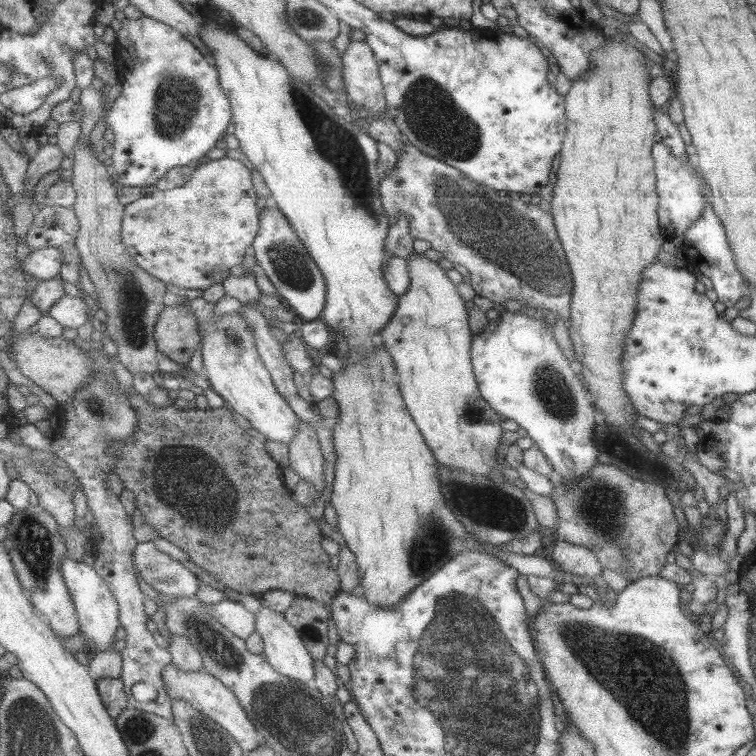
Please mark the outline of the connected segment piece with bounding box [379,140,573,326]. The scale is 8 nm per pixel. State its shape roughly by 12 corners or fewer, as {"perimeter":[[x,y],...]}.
{"perimeter":[[409,140],[381,197],[393,226],[475,294],[569,325],[550,212]]}

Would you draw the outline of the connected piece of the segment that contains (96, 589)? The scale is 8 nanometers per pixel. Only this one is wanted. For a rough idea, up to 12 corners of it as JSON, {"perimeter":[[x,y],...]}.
{"perimeter":[[65,556],[61,571],[92,653],[123,628],[120,604],[94,565]]}

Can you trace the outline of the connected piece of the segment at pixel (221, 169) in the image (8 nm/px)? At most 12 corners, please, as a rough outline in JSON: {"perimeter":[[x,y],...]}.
{"perimeter":[[224,156],[126,205],[122,237],[205,290],[261,230],[252,170]]}

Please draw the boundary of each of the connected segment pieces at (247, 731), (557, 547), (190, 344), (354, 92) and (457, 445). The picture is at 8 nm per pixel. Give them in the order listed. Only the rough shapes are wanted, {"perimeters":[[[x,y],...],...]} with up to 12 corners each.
{"perimeters":[[[163,670],[173,702],[185,699],[232,734],[246,754],[258,732],[237,695],[206,670]],[[560,539],[551,560],[563,572],[601,575],[602,566],[589,548]],[[178,303],[155,332],[161,355],[182,366],[201,346],[199,317]],[[350,41],[343,76],[350,105],[369,118],[388,110],[376,54]],[[413,253],[379,337],[438,464],[487,477],[502,418],[477,392],[473,331]]]}

